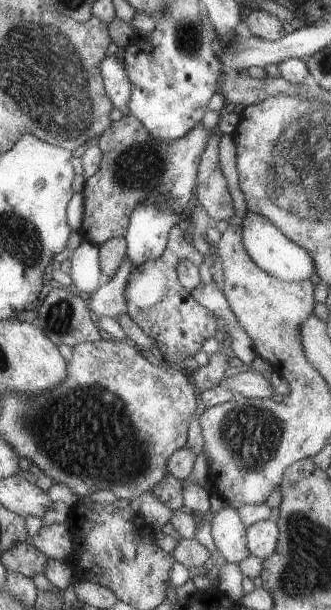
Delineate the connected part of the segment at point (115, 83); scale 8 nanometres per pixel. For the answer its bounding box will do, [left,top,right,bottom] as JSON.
[100,54,132,115]

